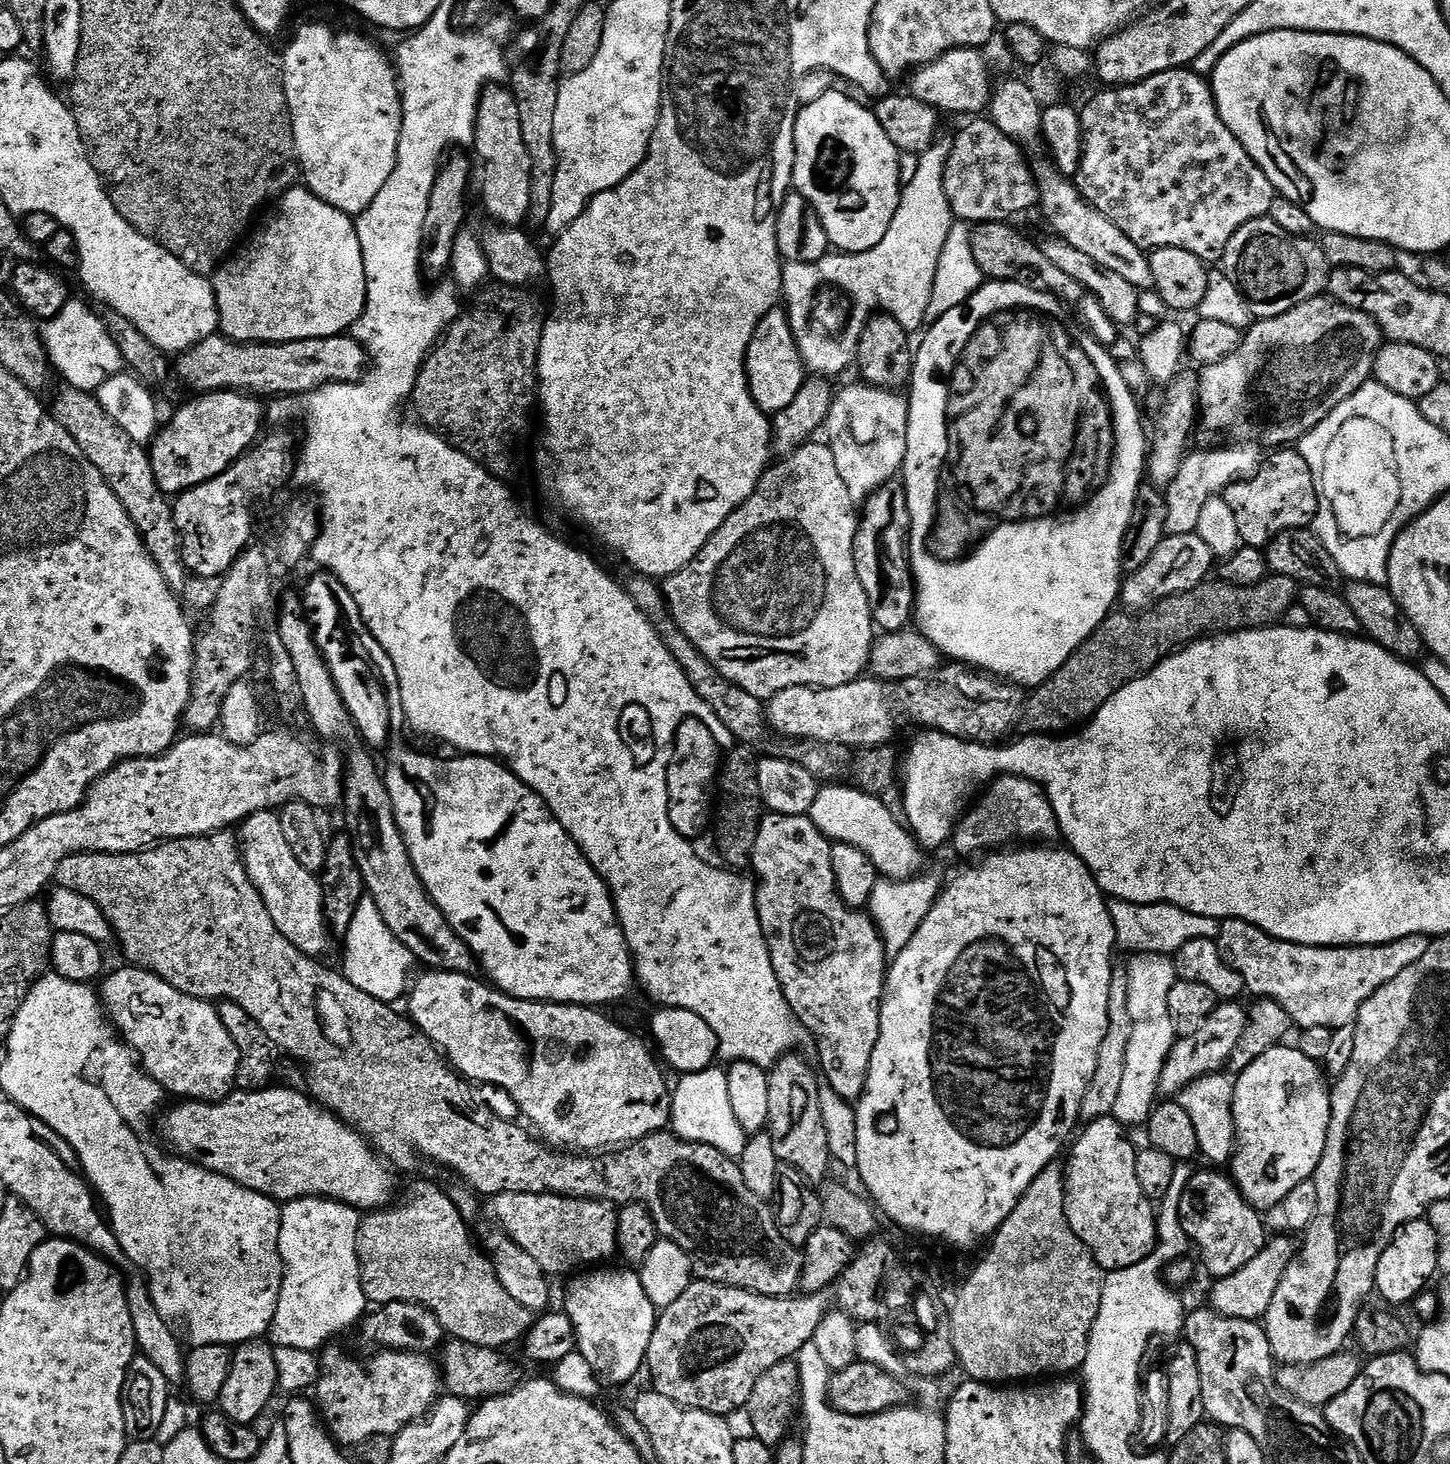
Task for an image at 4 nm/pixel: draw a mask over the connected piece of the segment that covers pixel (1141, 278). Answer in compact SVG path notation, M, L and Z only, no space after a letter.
M1033 159L1031 166L1038 193L1038 212L1048 219L1049 226L1056 231L1053 233L1074 246L1074 250L1094 258L1100 268L1126 278L1126 282L1130 282L1138 290L1151 289L1154 274L1150 274L1149 253L1130 242L1130 238L1126 238L1126 234L1122 234L1122 230L1118 230L1118 226L1114 226L1114 222L1106 218L1106 214L1094 210L1094 206L1085 202L1075 183L1051 159Z

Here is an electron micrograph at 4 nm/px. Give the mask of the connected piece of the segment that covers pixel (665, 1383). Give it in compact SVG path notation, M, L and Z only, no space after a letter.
M693 1279L691 1286L682 1294L682 1298L678 1298L678 1302L674 1302L668 1308L663 1309L656 1317L654 1334L650 1338L646 1361L646 1376L648 1372L649 1378L652 1379L651 1391L662 1394L662 1398L670 1398L670 1402L681 1404L683 1408L697 1408L715 1416L731 1417L731 1412L736 1412L739 1408L740 1411L747 1409L750 1394L754 1394L754 1386L758 1386L758 1378L762 1378L762 1374L766 1374L766 1370L770 1370L770 1366L774 1366L783 1360L795 1358L802 1350L802 1346L812 1343L818 1326L822 1326L822 1322L828 1317L828 1313L833 1311L833 1308L834 1296L831 1291L796 1294L791 1298L786 1296L759 1296L753 1292L747 1292L745 1288L731 1288L725 1284L715 1284L709 1280Z

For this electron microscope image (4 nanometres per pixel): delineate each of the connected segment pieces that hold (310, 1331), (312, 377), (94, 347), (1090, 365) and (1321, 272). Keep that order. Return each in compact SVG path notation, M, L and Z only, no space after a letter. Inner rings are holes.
M323 1196L290 1200L281 1207L278 1247L280 1261L284 1263L284 1281L270 1329L271 1343L277 1349L293 1348L296 1354L312 1354L315 1348L323 1349L329 1342L335 1341L332 1339L351 1324L352 1327L359 1325L370 1304L360 1285L358 1234L361 1223L362 1216L357 1209L349 1204L339 1204L336 1200L325 1200Z
M217 334L206 338L200 343L197 348L193 348L192 351L183 353L179 357L180 360L175 361L174 372L180 375L180 380L188 388L193 388L196 394L205 394L211 392L240 392L245 394L251 394L257 398L299 398L304 395L305 392L313 392L315 388L320 388L324 384L355 384L364 379L366 375L366 369L369 367L370 361L368 359L367 352L357 342L353 340L351 335L341 334L338 336L331 336L330 338L310 338L309 340L295 340L294 342L286 342L285 344L238 344L235 340L228 339L223 334Z
M72 298L68 301L68 307L62 309L54 319L43 321L39 333L55 375L61 376L67 387L96 394L107 380L113 379L108 384L106 399L110 418L114 418L114 422L118 422L118 426L122 426L122 430L126 430L134 442L145 446L152 444L158 433L155 418L157 397L151 396L148 393L149 385L135 375L116 376L120 371L125 371L126 365L118 346L114 346L114 338L110 338L108 325L99 315L95 316L90 309L84 308L82 301Z
M988 280L966 302L942 315L923 333L924 341L920 348L915 349L912 362L912 383L908 401L908 453L904 459L902 469L902 483L908 495L908 509L912 515L912 530L908 542L908 558L912 562L912 578L916 582L916 610L914 613L915 627L940 652L941 657L949 661L963 664L973 670L979 670L985 674L991 674L1001 680L1007 680L1020 685L1025 690L1037 688L1039 684L1045 684L1050 677L1061 668L1075 652L1078 651L1087 640L1096 632L1096 627L1117 607L1120 600L1122 587L1122 569L1120 555L1124 545L1124 535L1130 526L1130 518L1134 514L1134 502L1138 498L1138 490L1146 480L1146 461L1150 451L1150 440L1144 437L1144 420L1140 417L1138 399L1131 392L1130 386L1125 383L1119 370L1116 357L1107 348L1104 349L1090 333L1084 328L1079 328L1068 317L1069 309L1061 304L1056 297L1048 292L1039 292L1031 283L1019 280Z
M1261 218L1246 222L1246 226L1230 238L1224 251L1222 271L1238 286L1253 317L1269 320L1321 295L1328 287L1330 265L1315 239L1286 234L1278 222Z

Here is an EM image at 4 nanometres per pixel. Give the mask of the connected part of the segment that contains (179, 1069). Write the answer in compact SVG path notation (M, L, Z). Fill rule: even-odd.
M123 966L117 972L109 971L103 977L98 988L103 1011L121 1040L138 1057L145 1072L158 1082L165 1093L172 1092L184 1102L201 1104L219 1104L231 1096L236 1088L236 1071L240 1061L240 1051L236 1040L222 1026L217 1005L207 1000L199 1000L190 994L182 994L182 990L174 990L170 982L162 982L154 974L141 968Z

